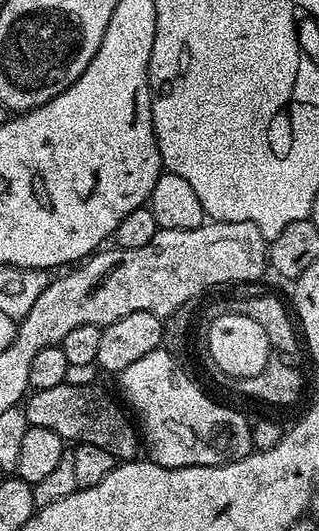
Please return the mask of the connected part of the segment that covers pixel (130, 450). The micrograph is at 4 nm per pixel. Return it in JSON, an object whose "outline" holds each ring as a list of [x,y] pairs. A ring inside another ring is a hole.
{"outline":[[[63,381],[55,388],[33,390],[23,402],[25,418],[28,420],[30,426],[51,428],[58,436],[64,438],[66,443],[76,444],[82,442],[83,444],[96,444],[96,446],[103,448],[106,452],[111,452],[111,456],[115,459],[136,459],[138,457],[137,446],[139,450],[139,430],[135,425],[134,419],[126,413],[120,401],[117,403],[107,391],[100,390],[98,386],[97,384],[90,386],[72,386],[71,383]]]}

